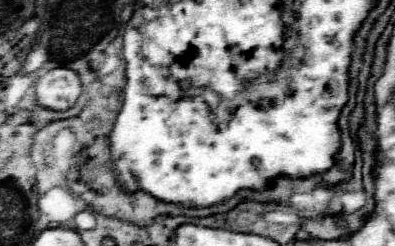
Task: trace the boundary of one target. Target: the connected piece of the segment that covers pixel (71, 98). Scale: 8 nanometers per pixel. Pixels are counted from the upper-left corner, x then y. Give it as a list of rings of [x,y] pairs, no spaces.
[[[52,68],[36,82],[38,104],[52,110],[72,108],[82,92],[78,72],[70,68]]]

